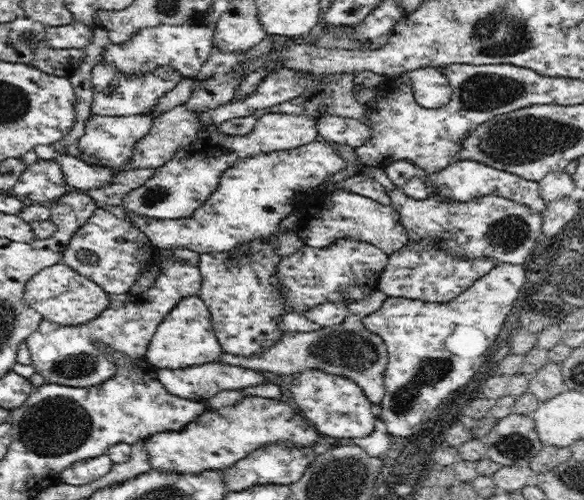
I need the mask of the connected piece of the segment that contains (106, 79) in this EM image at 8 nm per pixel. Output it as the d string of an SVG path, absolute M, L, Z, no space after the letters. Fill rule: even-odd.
M105 61L94 65L92 70L92 85L94 88L91 114L102 116L132 116L146 114L152 111L155 103L170 91L183 76L169 65L160 65L144 75L124 75Z

